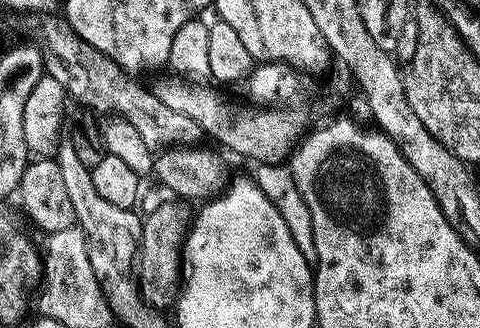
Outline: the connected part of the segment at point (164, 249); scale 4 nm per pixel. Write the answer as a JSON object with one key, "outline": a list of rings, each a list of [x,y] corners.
{"outline":[[[182,201],[163,202],[148,218],[142,219],[143,235],[139,238],[137,281],[144,302],[155,308],[170,307],[181,282],[181,255],[189,233],[189,214]]]}

